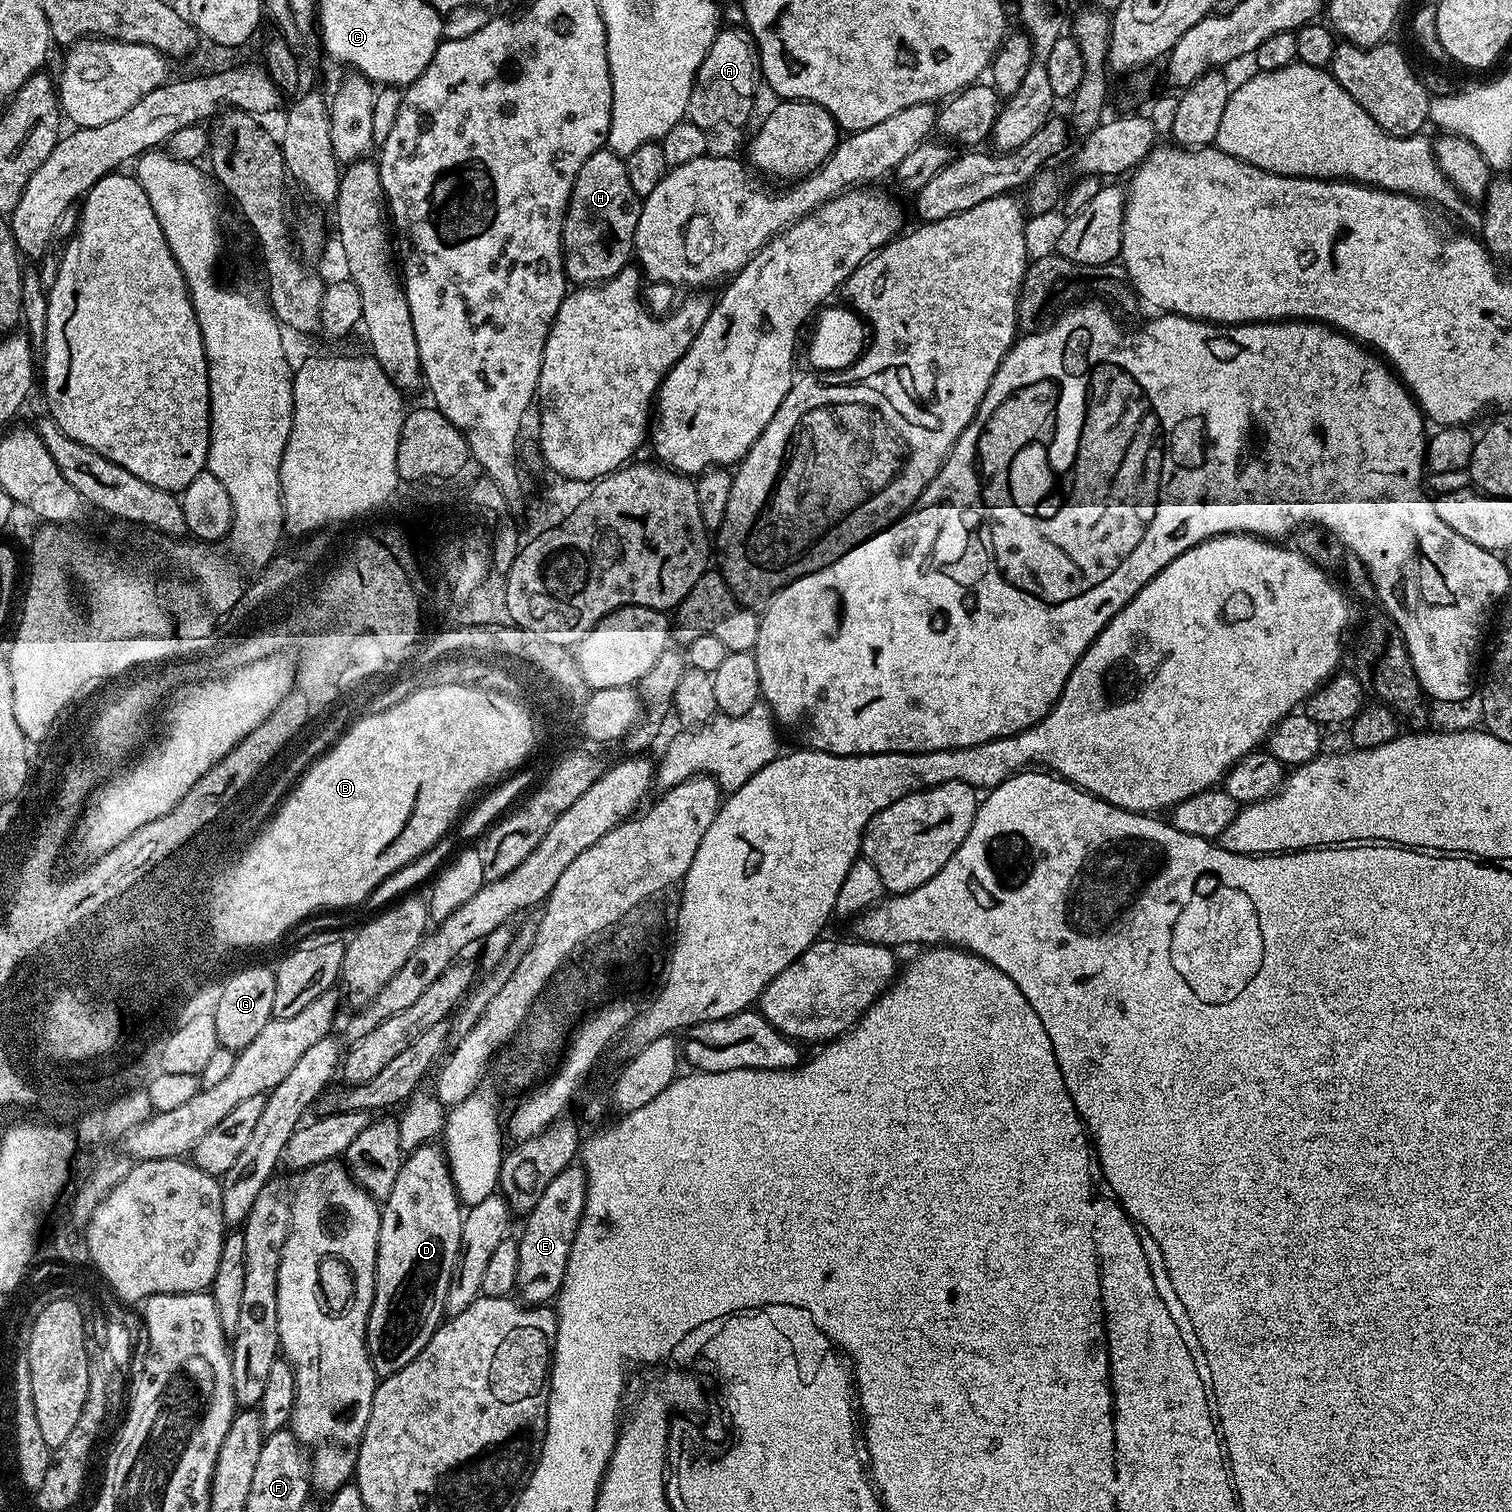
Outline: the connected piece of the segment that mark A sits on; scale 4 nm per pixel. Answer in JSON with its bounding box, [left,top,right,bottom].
[688,26,758,130]

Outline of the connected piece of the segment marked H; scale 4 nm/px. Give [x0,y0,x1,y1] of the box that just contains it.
[564,150,642,286]

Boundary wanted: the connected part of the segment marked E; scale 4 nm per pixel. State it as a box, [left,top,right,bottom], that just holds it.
[516,1162,587,1306]

